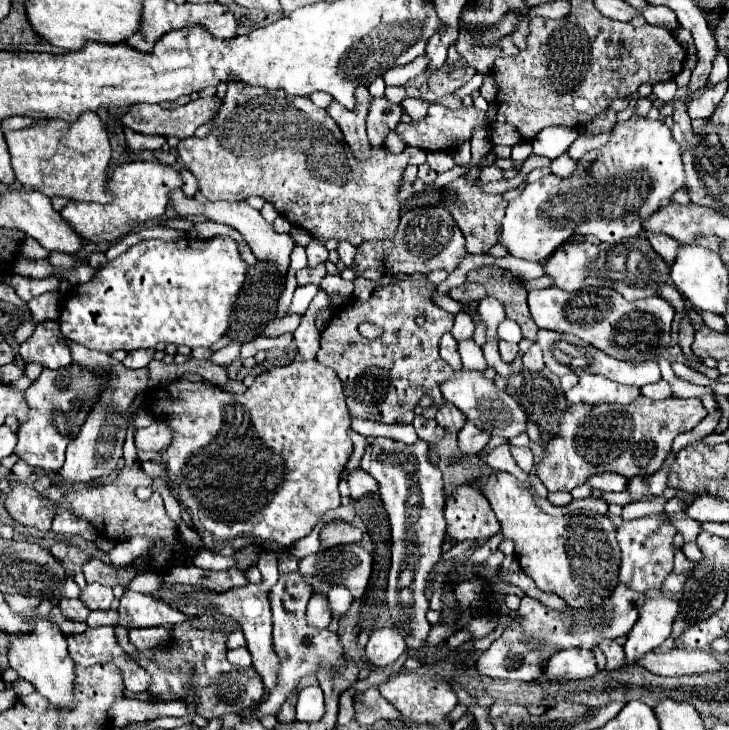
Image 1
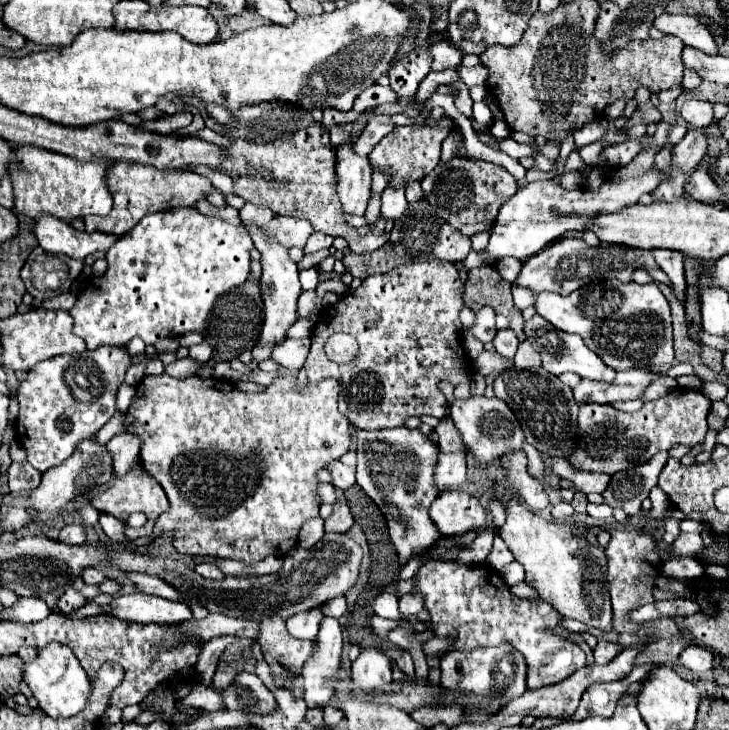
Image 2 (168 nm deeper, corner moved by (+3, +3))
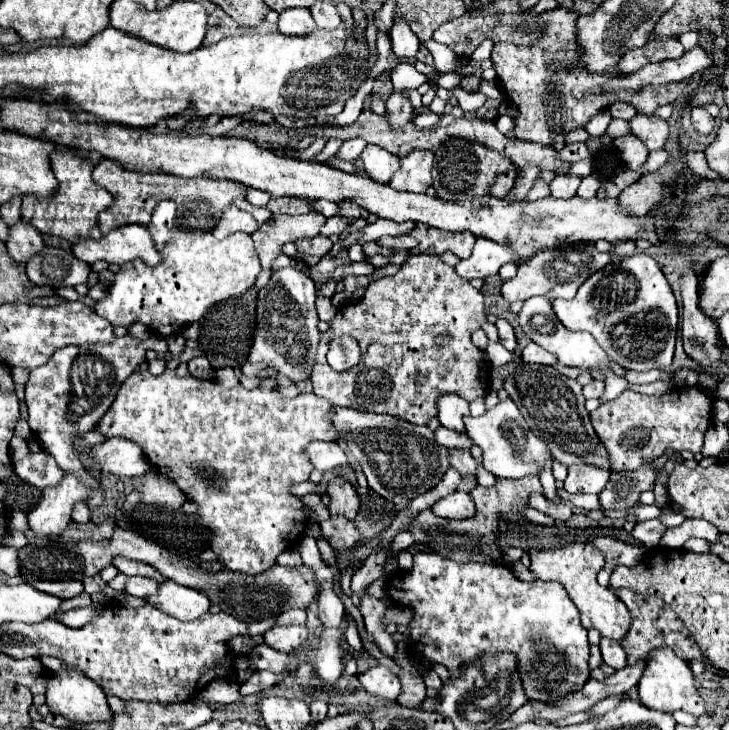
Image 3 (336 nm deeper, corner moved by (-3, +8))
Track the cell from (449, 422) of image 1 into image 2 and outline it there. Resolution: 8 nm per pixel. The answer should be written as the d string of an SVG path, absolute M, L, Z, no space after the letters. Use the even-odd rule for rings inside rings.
M444 417L434 431L438 433L438 447L440 447L442 453L464 451L464 445L462 445L462 441L458 437L458 431L454 429L454 423L450 421L450 417Z

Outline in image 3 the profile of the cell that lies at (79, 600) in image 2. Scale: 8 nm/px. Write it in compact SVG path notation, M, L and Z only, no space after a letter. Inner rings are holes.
M62 580L62 582L40 582L40 590L52 596L58 596L60 600L68 600L78 596L84 588L78 580Z

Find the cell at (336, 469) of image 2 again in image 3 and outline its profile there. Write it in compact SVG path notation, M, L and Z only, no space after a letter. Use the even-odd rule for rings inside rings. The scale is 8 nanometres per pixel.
M312 442L306 452L314 468L322 472L350 466L346 452L338 444L332 444L332 442Z

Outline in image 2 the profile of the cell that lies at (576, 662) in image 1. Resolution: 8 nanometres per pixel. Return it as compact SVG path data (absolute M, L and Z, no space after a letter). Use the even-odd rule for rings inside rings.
M426 561L416 571L416 585L412 593L422 597L424 609L430 613L430 631L436 637L448 637L452 639L452 651L464 651L464 649L476 649L476 647L494 647L502 643L510 643L516 647L528 665L528 689L540 689L546 685L554 685L570 677L570 673L582 669L586 665L584 651L564 637L558 637L550 633L550 629L558 627L562 623L562 615L544 599L520 599L510 593L510 587L500 573L490 565L462 565L456 561Z

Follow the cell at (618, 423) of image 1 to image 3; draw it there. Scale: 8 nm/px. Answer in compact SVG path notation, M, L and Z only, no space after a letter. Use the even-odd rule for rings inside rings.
M676 386L672 392L658 396L658 398L644 396L644 394L638 394L632 390L624 390L616 400L606 402L598 410L590 412L590 422L592 422L600 442L608 450L608 458L612 460L612 470L616 470L616 472L636 470L638 466L666 454L668 450L672 450L672 452L682 452L682 450L700 452L704 446L704 438L706 438L706 430L710 426L710 420L712 420L712 398L696 386L690 386L690 388Z

